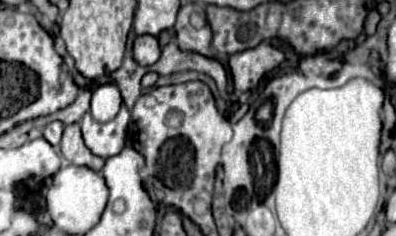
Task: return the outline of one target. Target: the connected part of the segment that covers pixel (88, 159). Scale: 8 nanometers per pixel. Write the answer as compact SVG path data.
M70 124L70 126L64 128L64 136L62 136L62 142L60 142L60 152L68 162L78 164L78 166L88 166L96 172L102 170L102 166L104 166L104 158L92 154L90 148L84 144L78 124Z

